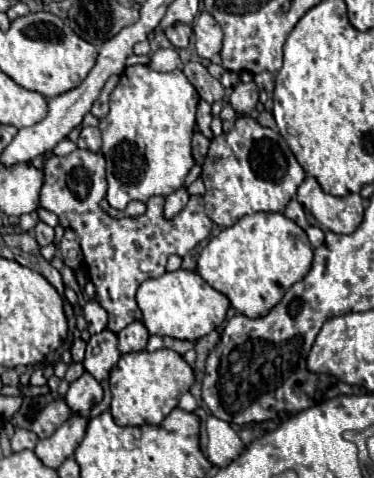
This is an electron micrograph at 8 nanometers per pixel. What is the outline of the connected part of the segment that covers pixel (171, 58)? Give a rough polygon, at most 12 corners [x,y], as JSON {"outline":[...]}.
{"outline":[[157,50],[149,66],[159,72],[181,68],[177,50]]}

